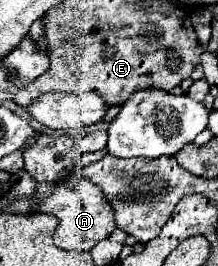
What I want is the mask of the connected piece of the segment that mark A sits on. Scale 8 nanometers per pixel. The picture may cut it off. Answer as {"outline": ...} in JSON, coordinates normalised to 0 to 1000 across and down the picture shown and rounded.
{"outline":[[[335,647],[317,669],[271,684],[225,737],[197,737],[161,759],[170,797],[243,805],[271,820],[252,917],[289,940],[427,940],[454,902],[509,887],[528,850],[528,805],[509,767],[491,759],[472,714],[436,699],[417,677],[381,669],[372,647]]]}

